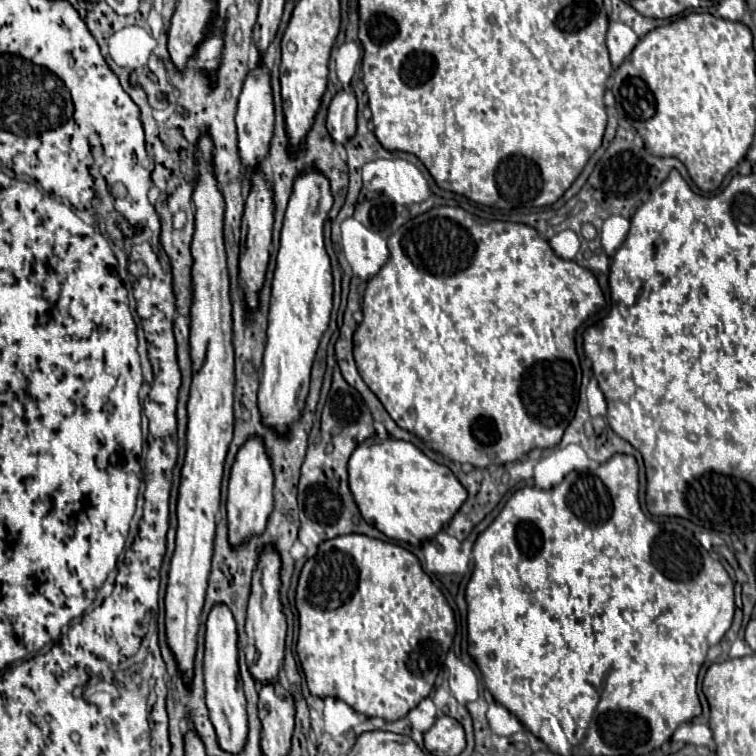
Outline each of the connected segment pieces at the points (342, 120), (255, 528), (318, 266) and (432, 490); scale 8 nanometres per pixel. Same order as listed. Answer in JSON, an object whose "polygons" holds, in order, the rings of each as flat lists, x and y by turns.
{"polygons":[[[342,89,334,95,328,107,328,131,336,143,346,143,356,133,356,95,352,89]],[[252,435,238,449,236,461,232,465,230,483,228,483,228,535,230,543,238,545,248,537,264,531,266,519,272,513,272,489,274,489,274,471,270,463,270,453,262,441,262,437]],[[306,169,302,171,296,181,290,195,290,203,284,215,284,227,282,227,282,239,280,239,280,251,276,261,276,271,272,279,272,297,270,297,270,315,268,315,268,343,264,351,264,365,262,365,262,381,258,391,258,403,260,411,264,411,264,423,268,427,276,427,276,431,284,431,292,419,300,417,300,411,304,409,304,401,308,395,310,385,310,369,312,361,318,349,318,343,328,329,330,311,332,311,332,273,330,273,330,257,324,249,324,223,328,219,328,213,334,205,334,195,330,189,330,179,318,171,318,169]],[[366,439,348,461,348,483,364,521,388,539,422,545,432,539,468,499,456,475,428,459,418,447,400,439]]]}

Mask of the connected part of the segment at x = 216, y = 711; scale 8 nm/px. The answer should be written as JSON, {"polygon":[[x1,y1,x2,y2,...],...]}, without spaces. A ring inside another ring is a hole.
{"polygon":[[216,605,206,621,204,681,206,681,206,705,210,711,210,721,218,735,218,745,222,751,238,755,244,751,248,741,248,713,246,713,244,685,240,681,240,667,238,667,236,621,226,605]]}

